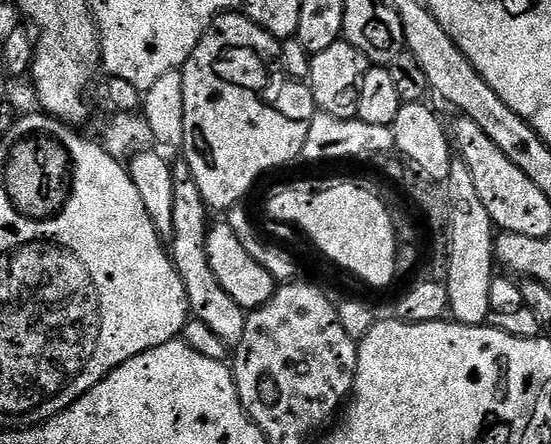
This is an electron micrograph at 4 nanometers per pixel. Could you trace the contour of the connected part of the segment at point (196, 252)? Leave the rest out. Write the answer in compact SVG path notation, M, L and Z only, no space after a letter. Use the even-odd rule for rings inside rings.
M179 158L174 161L171 173L175 179L173 186L173 230L175 237L169 241L171 261L175 264L177 274L185 286L187 307L194 319L205 322L221 342L234 346L241 342L241 334L245 334L247 312L217 282L217 274L209 266L207 253L207 229L209 227L209 209L201 198L201 190L197 190L197 182L191 176L186 160Z

